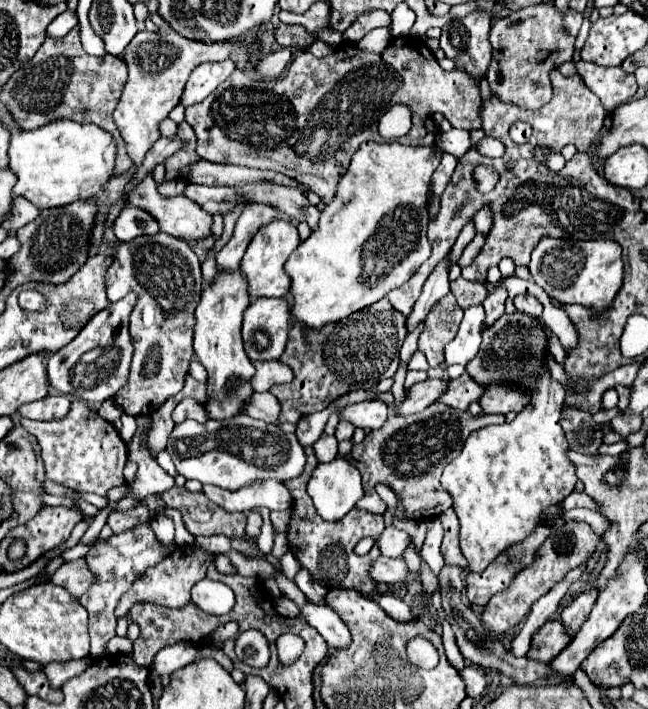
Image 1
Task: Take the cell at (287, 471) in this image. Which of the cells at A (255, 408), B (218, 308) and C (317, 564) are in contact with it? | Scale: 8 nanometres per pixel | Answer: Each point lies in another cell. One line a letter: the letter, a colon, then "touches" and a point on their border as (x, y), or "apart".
A: touches (259, 419)
B: touches (225, 418)
C: touches (302, 469)

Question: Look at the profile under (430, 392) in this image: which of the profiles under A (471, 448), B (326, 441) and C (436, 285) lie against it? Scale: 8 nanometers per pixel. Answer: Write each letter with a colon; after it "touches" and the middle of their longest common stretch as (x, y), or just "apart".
A: apart
B: apart
C: apart

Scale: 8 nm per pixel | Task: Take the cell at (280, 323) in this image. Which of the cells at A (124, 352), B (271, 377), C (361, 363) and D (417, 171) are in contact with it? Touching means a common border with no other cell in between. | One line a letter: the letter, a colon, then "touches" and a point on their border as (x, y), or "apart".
A: apart
B: touches (265, 360)
C: touches (287, 340)
D: touches (290, 308)

